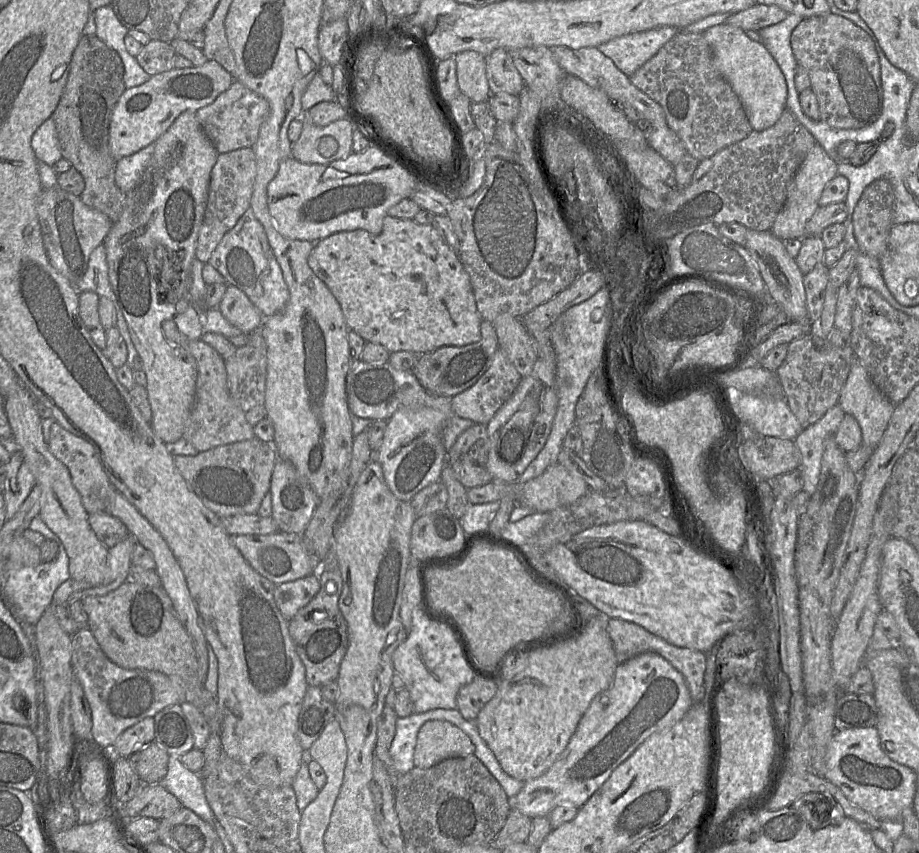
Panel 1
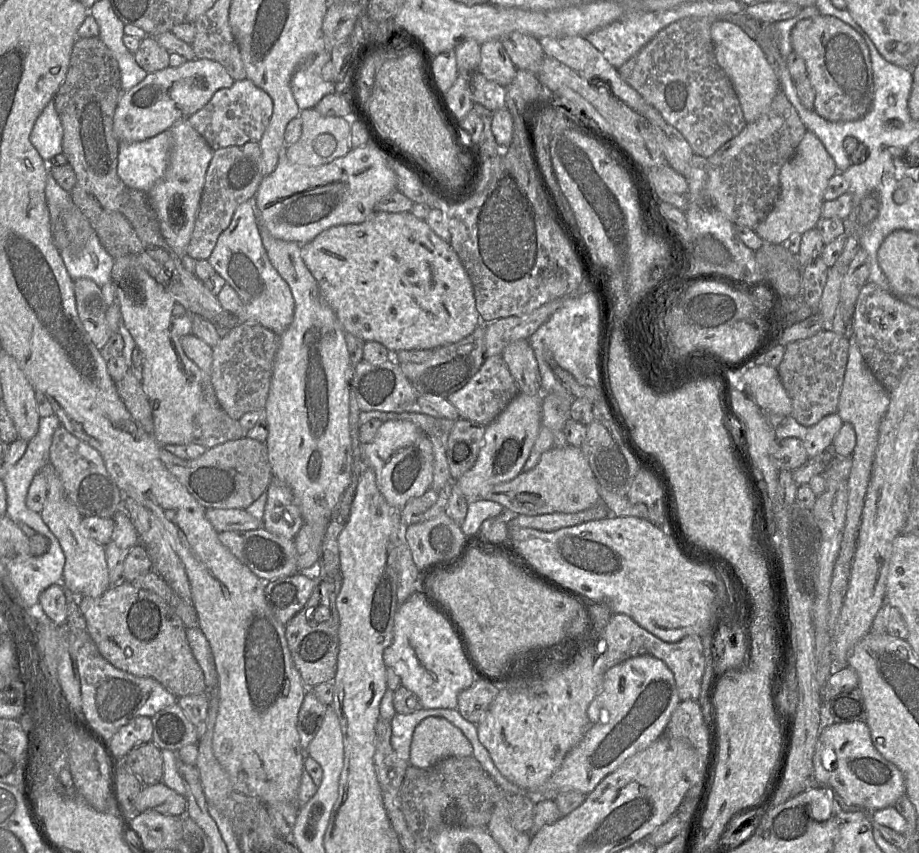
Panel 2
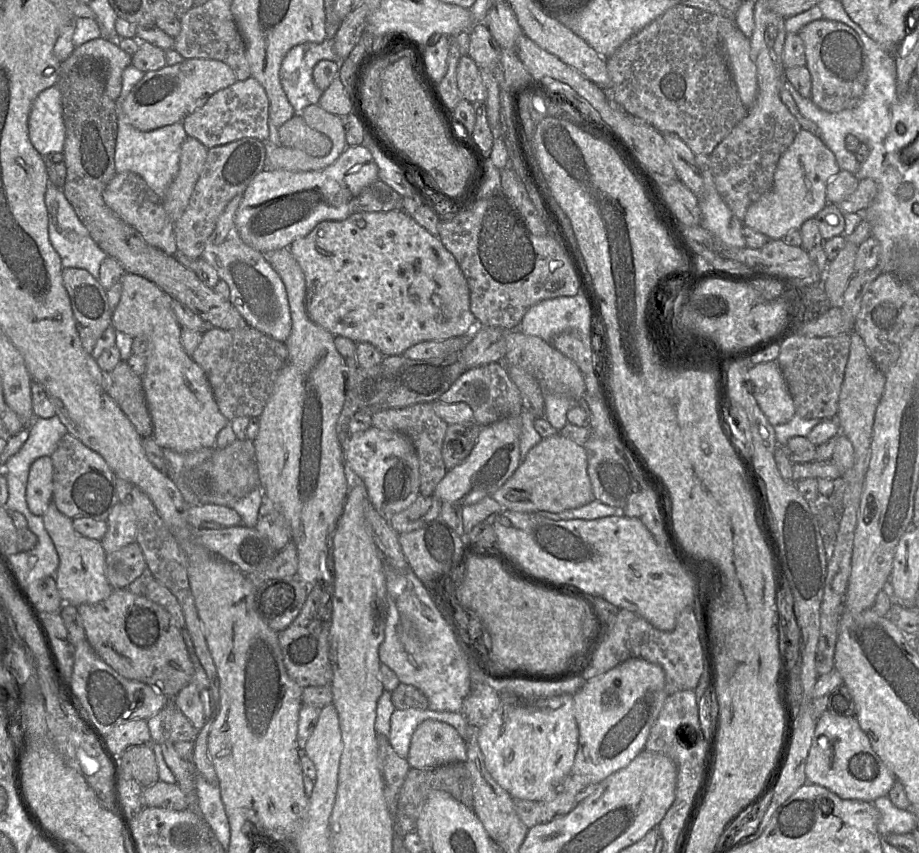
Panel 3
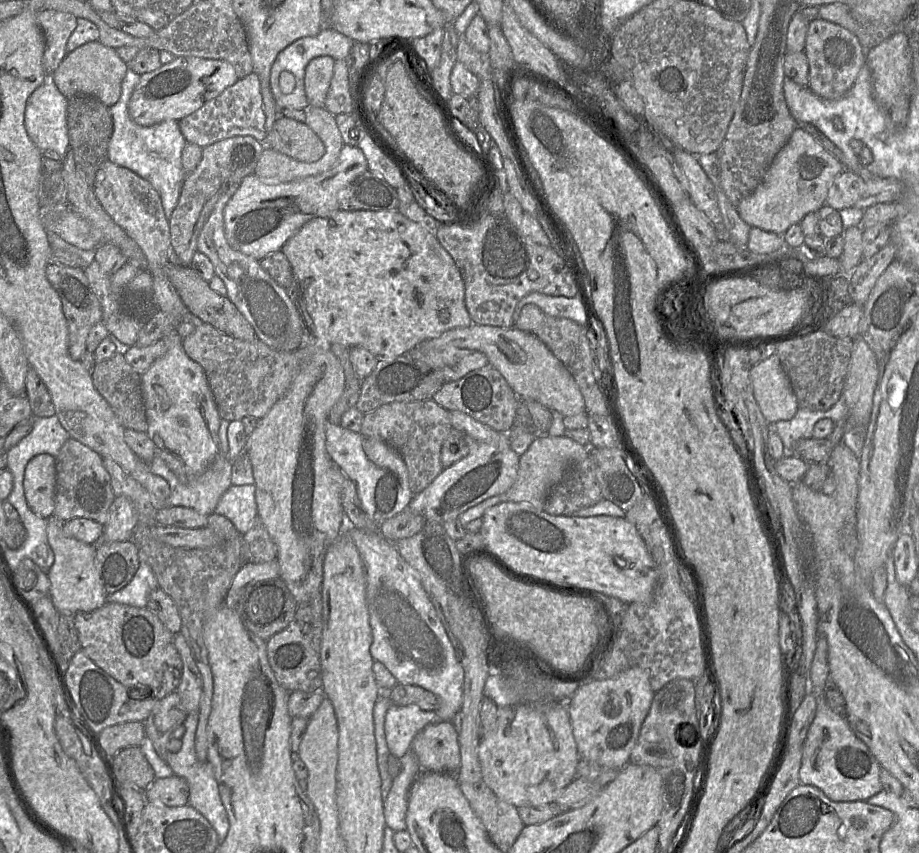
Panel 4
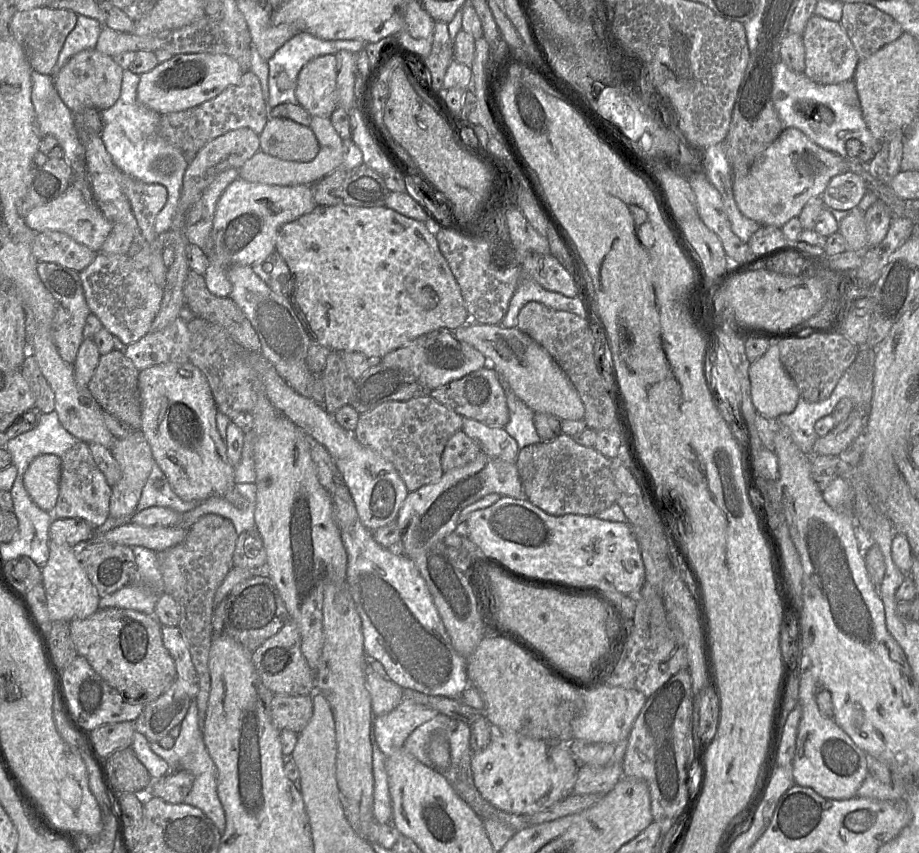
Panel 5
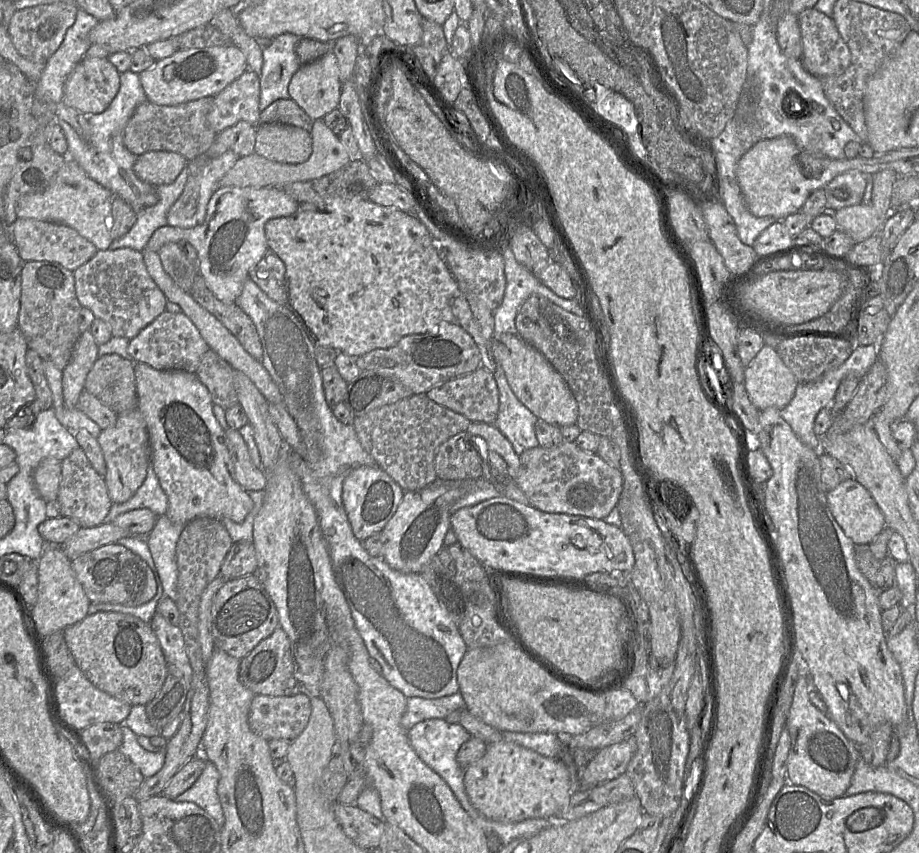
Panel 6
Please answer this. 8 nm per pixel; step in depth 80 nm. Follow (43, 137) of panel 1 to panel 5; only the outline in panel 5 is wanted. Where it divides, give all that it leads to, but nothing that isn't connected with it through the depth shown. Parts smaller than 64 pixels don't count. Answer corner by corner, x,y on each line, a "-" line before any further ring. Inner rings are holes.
36,71
31,73
32,92
31,101
36,115
39,132
42,136
53,136
63,150
63,158
73,173
85,172
85,152
82,140
77,130
73,112
63,103
51,75

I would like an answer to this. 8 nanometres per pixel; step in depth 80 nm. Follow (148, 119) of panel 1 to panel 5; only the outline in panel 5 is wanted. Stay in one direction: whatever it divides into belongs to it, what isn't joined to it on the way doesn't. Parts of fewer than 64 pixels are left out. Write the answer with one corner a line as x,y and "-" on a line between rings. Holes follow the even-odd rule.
175,54
140,75
137,99
139,103
159,114
178,112
215,98
228,86
237,84
243,73
239,63
226,54

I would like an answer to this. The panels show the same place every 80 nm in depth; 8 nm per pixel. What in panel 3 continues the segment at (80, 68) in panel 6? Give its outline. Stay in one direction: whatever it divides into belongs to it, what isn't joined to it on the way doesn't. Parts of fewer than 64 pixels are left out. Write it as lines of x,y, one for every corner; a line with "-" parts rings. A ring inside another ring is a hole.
99,37
75,47
71,55
61,62
60,77
88,59
94,59
103,66
106,93
112,100
118,99
122,89
122,74
131,64
132,56
120,49
119,45

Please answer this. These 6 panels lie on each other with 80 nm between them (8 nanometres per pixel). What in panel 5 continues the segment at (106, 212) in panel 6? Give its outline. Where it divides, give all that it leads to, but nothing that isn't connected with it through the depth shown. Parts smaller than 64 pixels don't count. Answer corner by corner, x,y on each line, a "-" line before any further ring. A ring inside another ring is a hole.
72,183
58,198
29,210
24,215
24,221
35,233
59,231
94,252
100,251
113,224
103,214
94,198
92,202
87,202
81,191

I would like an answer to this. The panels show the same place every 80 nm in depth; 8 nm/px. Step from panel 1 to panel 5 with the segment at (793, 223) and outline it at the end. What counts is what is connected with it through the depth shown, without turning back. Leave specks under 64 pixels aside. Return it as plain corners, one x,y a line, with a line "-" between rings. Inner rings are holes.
791,127
784,129
778,138
755,159
744,177
734,177
734,199
745,217
762,226
782,228
790,219
800,215
803,207
811,198
822,196
833,177
845,172
851,172
847,157
841,157
819,147
802,131

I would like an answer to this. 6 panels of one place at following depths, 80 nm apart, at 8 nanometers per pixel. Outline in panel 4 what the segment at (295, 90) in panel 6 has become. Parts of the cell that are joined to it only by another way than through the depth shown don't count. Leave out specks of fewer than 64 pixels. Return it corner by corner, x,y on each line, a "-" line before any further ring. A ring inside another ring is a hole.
331,56
313,58
305,68
305,94
310,106
324,107
334,73
335,60

